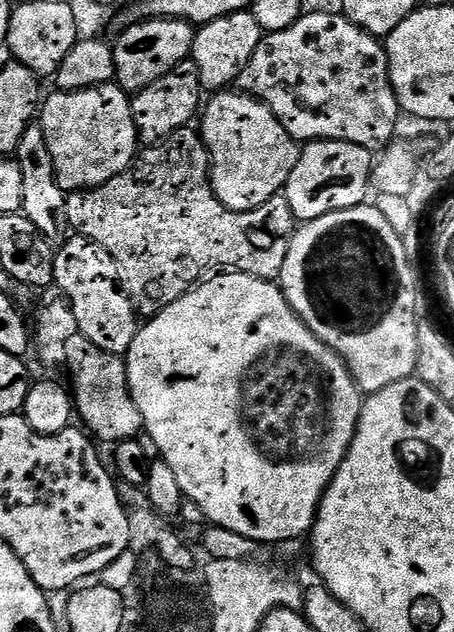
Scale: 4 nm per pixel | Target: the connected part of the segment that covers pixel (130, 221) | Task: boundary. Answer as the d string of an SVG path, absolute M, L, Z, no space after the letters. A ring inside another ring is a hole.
M186 125L166 140L141 149L132 165L104 186L73 190L66 197L69 227L79 237L88 238L110 252L120 269L122 285L132 299L132 309L144 320L161 314L167 306L174 304L174 300L188 293L190 284L201 277L199 274L203 270L223 268L228 272L253 274L255 278L279 279L282 264L286 264L286 252L298 229L283 193L253 210L226 208L212 187L212 157L208 154L208 145L201 131L192 129L191 125Z

